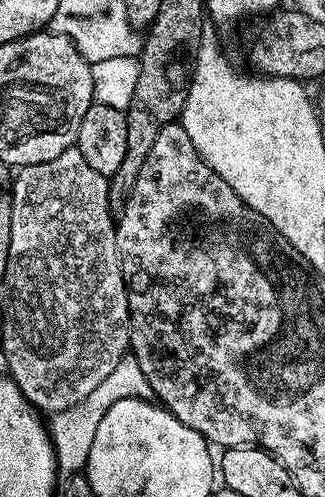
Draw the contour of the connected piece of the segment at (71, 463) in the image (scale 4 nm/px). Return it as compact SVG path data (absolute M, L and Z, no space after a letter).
M131 353L124 355L122 361L118 361L118 365L114 365L112 372L106 376L106 381L98 385L94 393L90 393L90 397L82 397L78 405L65 411L57 411L47 420L48 436L51 437L52 448L56 451L57 472L67 477L83 472L87 468L90 445L94 445L94 433L98 433L98 424L102 417L106 417L106 409L110 409L110 405L115 405L123 399L152 398L150 381L146 381L146 373L142 373L135 355Z

